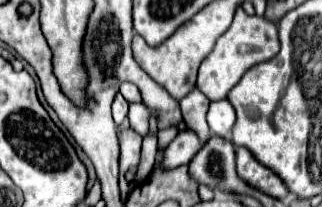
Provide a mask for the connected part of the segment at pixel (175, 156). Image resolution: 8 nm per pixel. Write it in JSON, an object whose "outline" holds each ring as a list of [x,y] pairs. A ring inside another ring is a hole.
{"outline":[[[190,128],[178,132],[178,136],[168,144],[164,152],[164,166],[176,168],[180,164],[188,164],[192,156],[200,150],[200,146],[200,138]]]}

